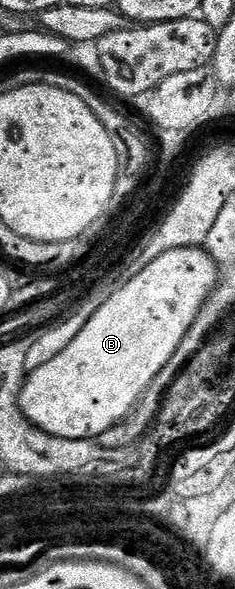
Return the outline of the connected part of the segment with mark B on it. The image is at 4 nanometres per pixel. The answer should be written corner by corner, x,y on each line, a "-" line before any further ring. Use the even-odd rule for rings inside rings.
203,246
169,250
149,262
137,278
121,285
109,302
85,322
81,334
77,334
57,358
45,362
45,366
34,369
24,379
23,391
17,397
28,423
40,432
63,439
94,441
108,435
139,403
147,387
165,368
165,362
177,354
181,338
185,338
189,326
193,326
201,306
218,282
219,267

